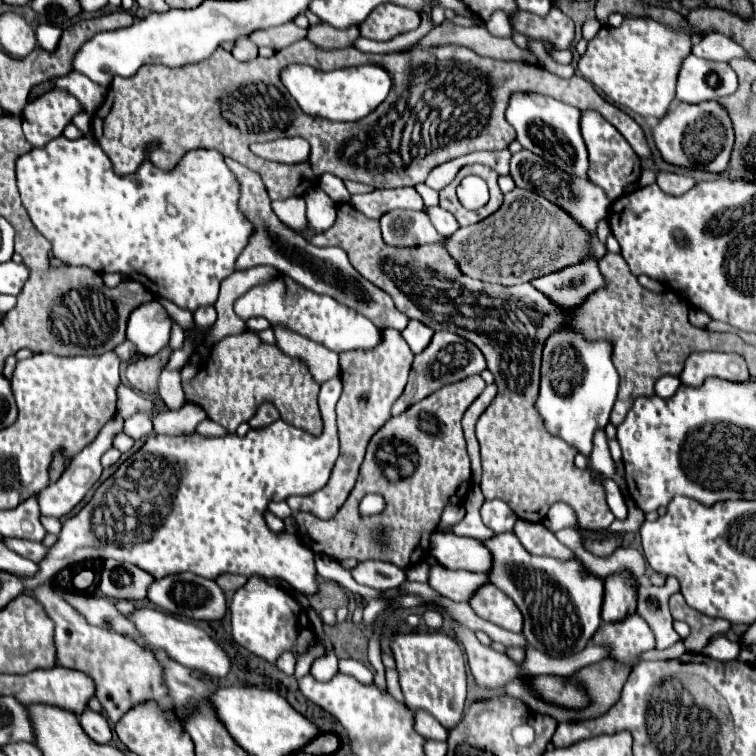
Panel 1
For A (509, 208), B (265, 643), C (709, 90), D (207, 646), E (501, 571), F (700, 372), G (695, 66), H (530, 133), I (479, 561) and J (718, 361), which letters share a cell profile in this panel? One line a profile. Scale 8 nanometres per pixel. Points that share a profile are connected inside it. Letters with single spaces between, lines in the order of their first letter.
A
B
C G
D
E
F J
H
I

